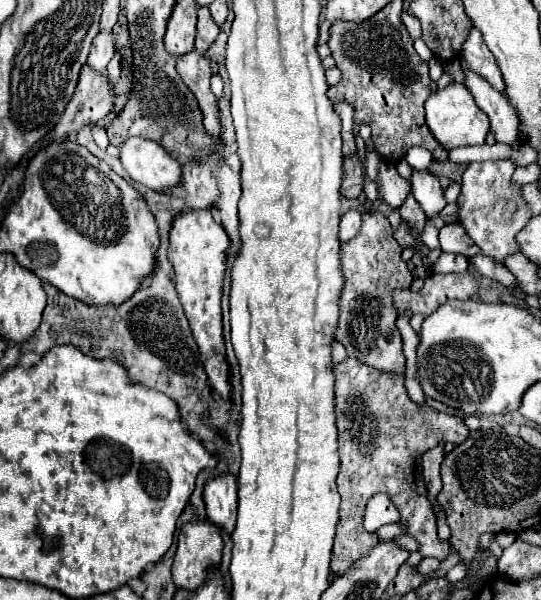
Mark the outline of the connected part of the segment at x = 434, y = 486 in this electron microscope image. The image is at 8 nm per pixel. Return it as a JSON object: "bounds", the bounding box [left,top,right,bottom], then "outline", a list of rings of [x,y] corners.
{"bounds":[423,443,445,507],"outline":[[[439,443],[423,455],[423,479],[425,479],[425,485],[427,485],[427,499],[429,499],[431,505],[437,505],[437,507],[439,507],[437,495],[439,495],[441,485],[443,485],[441,477],[439,477],[439,465],[445,457],[443,447],[445,447],[445,443]]]}

